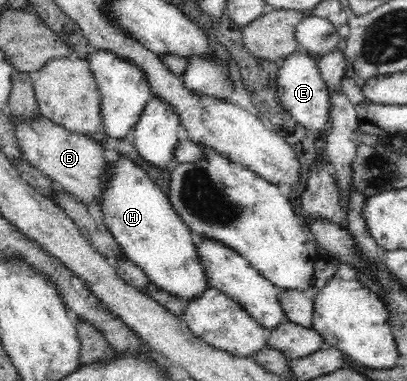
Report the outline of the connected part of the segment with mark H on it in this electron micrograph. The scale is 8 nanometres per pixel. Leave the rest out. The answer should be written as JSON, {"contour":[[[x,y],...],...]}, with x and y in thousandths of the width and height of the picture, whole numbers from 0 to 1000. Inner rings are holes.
{"contour":[[[295,409],[290,423],[273,428],[273,467],[256,504],[253,538],[238,559],[285,622],[310,677],[351,709],[386,759],[455,798],[496,782],[514,761],[484,622],[428,551],[410,514],[319,415]]]}

